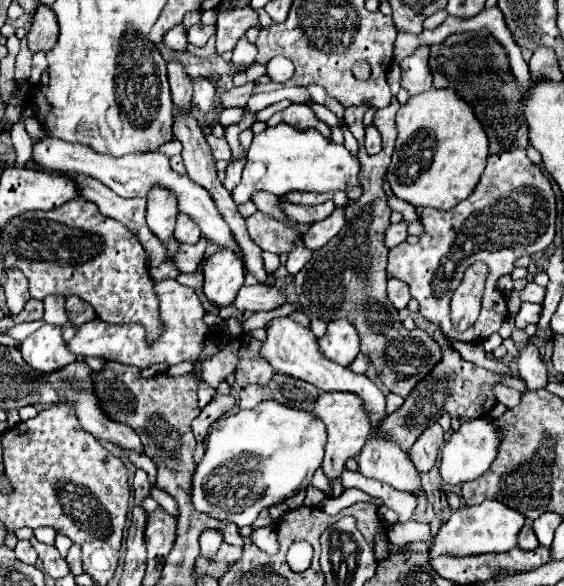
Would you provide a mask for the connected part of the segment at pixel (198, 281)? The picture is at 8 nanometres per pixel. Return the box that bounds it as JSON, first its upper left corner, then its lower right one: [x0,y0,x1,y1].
[176,260,204,290]

